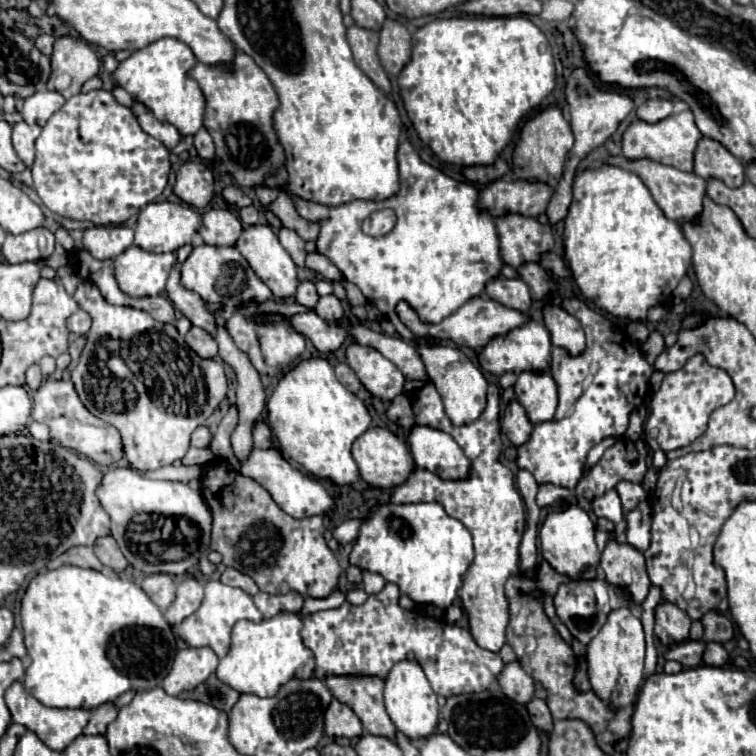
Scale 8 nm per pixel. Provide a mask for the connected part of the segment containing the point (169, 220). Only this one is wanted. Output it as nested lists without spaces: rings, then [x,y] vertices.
[[[154,202],[144,206],[138,216],[134,244],[148,250],[148,252],[176,252],[178,248],[192,244],[194,234],[200,230],[200,214],[188,204],[174,204],[174,202]]]

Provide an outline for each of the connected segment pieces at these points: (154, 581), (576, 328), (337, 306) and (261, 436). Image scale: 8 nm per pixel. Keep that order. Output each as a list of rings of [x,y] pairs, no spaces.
[[[152,574],[142,580],[142,590],[156,602],[156,606],[164,612],[176,596],[176,584],[168,574]]]
[[[548,304],[544,306],[544,322],[546,322],[546,328],[550,332],[554,346],[568,350],[568,354],[572,356],[584,352],[586,336],[580,322],[574,316],[570,316],[560,306]]]
[[[330,294],[330,296],[322,296],[314,310],[316,310],[316,314],[318,314],[320,318],[324,318],[324,320],[330,322],[330,324],[338,322],[338,320],[344,316],[344,308],[342,308],[340,300],[338,300],[334,294]]]
[[[256,422],[252,426],[252,436],[254,436],[254,448],[274,448],[274,440],[272,440],[272,430],[266,422]]]

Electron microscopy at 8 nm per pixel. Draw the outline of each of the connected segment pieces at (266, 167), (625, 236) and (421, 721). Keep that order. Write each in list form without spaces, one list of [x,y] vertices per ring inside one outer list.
[[[238,54],[232,72],[198,62],[190,70],[190,78],[198,82],[206,96],[204,128],[216,144],[216,158],[222,160],[240,186],[256,188],[266,184],[270,174],[284,166],[284,150],[272,126],[272,118],[280,102],[264,70],[248,54]]]
[[[604,164],[602,168],[588,168],[576,174],[574,198],[564,220],[564,236],[566,260],[580,292],[598,308],[616,318],[644,322],[646,312],[652,306],[662,304],[672,296],[674,288],[692,264],[692,248],[684,238],[682,228],[664,216],[638,174],[612,164]]]
[[[404,660],[404,662],[398,662],[390,670],[390,674],[386,678],[386,686],[384,686],[384,702],[386,702],[386,712],[388,712],[390,720],[410,740],[420,740],[420,738],[426,738],[436,732],[440,708],[436,702],[436,694],[418,662]]]

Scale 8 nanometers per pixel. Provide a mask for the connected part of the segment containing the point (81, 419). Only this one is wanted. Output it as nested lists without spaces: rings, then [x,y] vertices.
[[[48,378],[34,394],[34,410],[32,418],[36,422],[42,422],[50,428],[50,436],[62,444],[64,448],[70,448],[78,454],[84,454],[92,458],[96,464],[102,466],[114,466],[122,456],[122,444],[120,444],[120,434],[114,426],[102,422],[94,414],[86,410],[86,406],[78,400],[74,392],[74,384],[70,380],[54,380]]]

